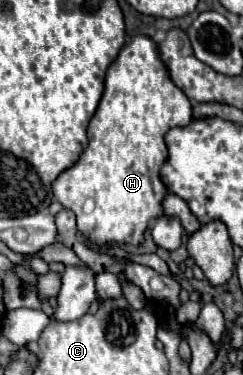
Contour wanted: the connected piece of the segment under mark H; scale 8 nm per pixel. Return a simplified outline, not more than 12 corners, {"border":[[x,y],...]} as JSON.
{"border":[[158,45],[106,71],[90,145],[52,183],[96,245],[162,215],[164,135],[192,121]]}

